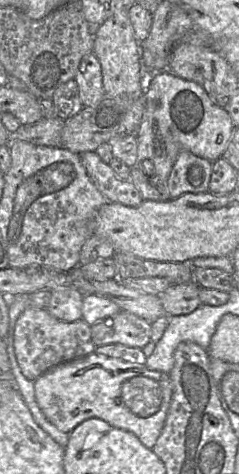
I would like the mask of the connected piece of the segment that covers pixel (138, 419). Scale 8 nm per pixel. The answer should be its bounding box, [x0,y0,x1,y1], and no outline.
[34,353,173,449]

